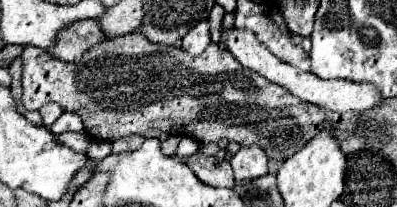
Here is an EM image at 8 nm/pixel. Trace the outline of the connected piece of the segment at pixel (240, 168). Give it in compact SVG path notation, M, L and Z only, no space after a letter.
M252 144L252 146L242 146L230 160L234 168L234 178L240 180L252 180L258 176L264 176L268 172L268 156L264 148Z

